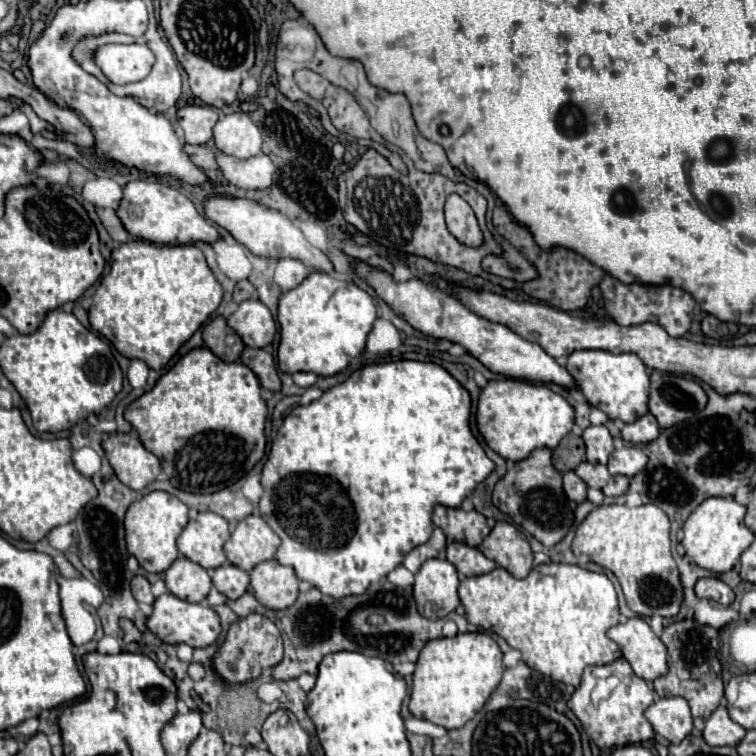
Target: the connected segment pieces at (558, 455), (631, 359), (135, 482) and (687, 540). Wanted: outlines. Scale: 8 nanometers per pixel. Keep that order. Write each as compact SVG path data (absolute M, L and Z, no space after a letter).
M568 434L564 436L564 440L560 440L560 444L552 450L552 466L558 472L568 472L568 470L576 470L576 466L584 460L584 442L580 436L576 434Z
M576 350L568 356L566 368L576 382L576 388L586 400L608 414L610 420L634 422L648 412L650 378L644 362L636 354L610 354L604 350Z
M110 434L102 448L118 480L132 490L142 490L160 474L160 460L150 454L136 434Z
M708 498L692 516L684 522L684 540L682 546L686 550L686 556L696 566L722 574L734 568L740 554L752 544L754 534L744 526L744 514L746 506L738 504L734 498Z

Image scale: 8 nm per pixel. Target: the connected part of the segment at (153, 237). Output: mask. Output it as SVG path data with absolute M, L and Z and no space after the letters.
M146 180L128 182L124 186L124 196L116 214L132 236L154 244L186 244L196 240L214 242L220 238L218 230L204 216L200 216L190 198L170 188L168 184L160 182L146 182Z

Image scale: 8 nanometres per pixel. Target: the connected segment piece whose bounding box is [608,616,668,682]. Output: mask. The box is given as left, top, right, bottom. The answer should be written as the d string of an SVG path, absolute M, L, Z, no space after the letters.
M630 618L624 624L612 626L608 638L622 648L622 656L630 662L632 670L644 680L656 680L666 674L666 646L650 630L644 618Z

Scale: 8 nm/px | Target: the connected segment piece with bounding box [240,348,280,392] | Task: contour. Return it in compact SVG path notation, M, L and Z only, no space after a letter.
M244 348L240 362L246 364L260 380L262 388L270 390L270 392L278 392L280 390L280 378L276 374L276 366L274 366L274 358L270 352L262 350L262 348Z

